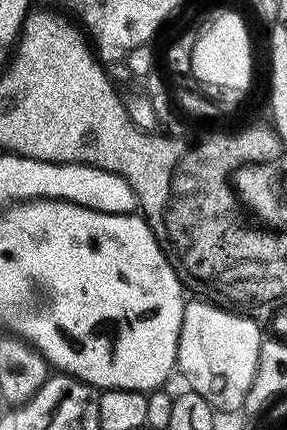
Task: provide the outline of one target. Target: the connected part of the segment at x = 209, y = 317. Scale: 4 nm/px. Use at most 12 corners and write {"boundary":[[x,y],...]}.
{"boundary":[[187,300],[177,372],[215,412],[241,412],[261,324]]}

